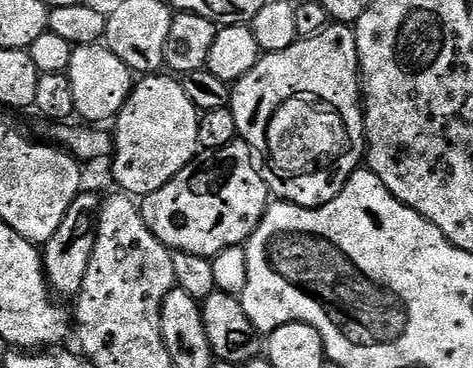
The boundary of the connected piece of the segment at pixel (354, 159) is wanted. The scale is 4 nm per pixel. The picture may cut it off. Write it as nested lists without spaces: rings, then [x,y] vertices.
[[[333,22],[314,36],[298,39],[287,50],[264,53],[257,65],[232,85],[231,107],[238,137],[249,141],[259,157],[261,176],[270,193],[287,204],[322,208],[341,193],[351,174],[362,167],[366,150],[356,31],[348,24]]]

